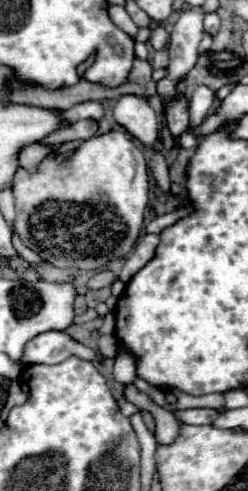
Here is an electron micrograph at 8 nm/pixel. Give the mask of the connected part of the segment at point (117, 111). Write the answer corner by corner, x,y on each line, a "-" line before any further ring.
121,96
115,102
113,116
117,124
127,128
143,146
155,148
159,142
159,122
145,98
139,96

